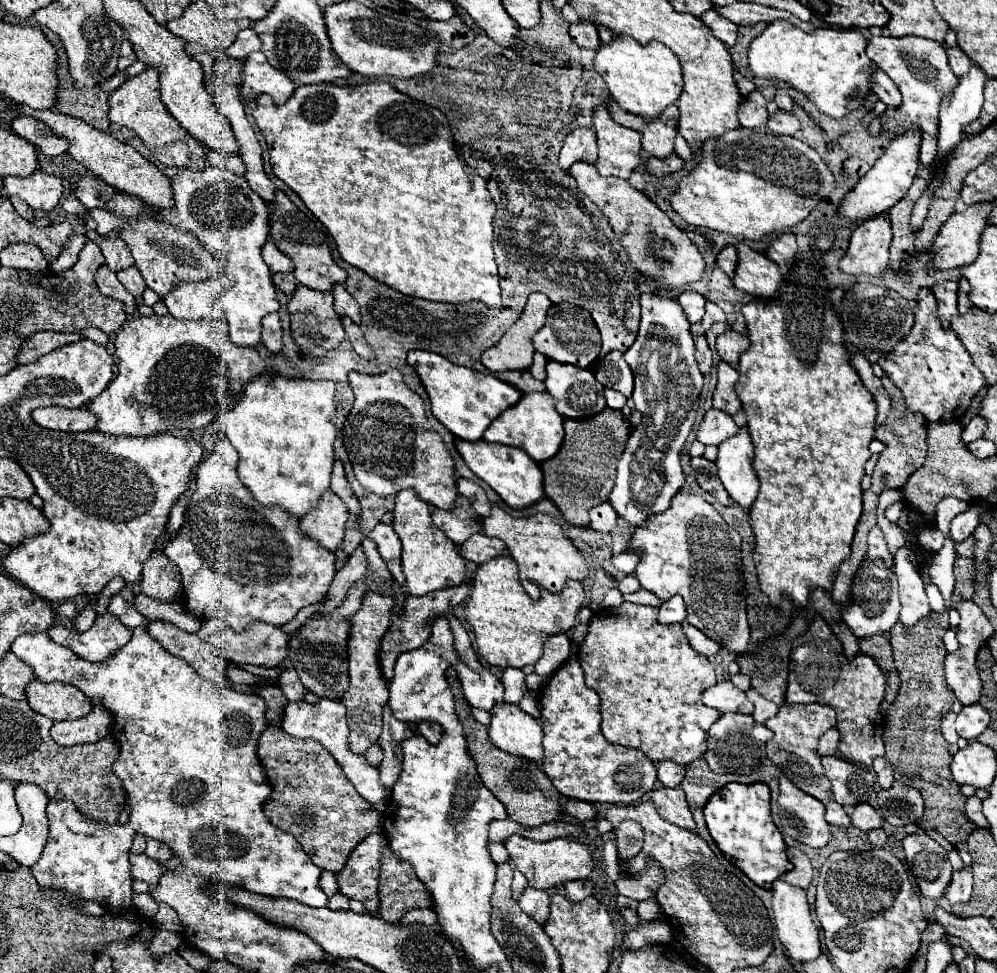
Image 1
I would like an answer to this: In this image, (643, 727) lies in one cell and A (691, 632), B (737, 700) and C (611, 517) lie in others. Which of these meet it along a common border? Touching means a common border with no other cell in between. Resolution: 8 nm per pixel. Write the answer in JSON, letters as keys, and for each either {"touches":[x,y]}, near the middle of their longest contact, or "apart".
{"A":{"touches":[690,643]},"B":{"touches":[707,705]},"C":"apart"}

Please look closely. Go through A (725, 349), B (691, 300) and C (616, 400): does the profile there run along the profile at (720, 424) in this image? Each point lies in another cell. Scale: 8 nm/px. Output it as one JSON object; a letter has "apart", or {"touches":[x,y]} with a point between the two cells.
{"A":"apart","B":"apart","C":"apart"}

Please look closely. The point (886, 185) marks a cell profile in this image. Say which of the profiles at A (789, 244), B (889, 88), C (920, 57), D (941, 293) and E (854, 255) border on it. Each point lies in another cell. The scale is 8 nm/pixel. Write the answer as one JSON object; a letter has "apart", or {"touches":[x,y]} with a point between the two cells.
{"A":"apart","B":"apart","C":{"touches":[907,131]},"D":"apart","E":{"touches":[870,218]}}

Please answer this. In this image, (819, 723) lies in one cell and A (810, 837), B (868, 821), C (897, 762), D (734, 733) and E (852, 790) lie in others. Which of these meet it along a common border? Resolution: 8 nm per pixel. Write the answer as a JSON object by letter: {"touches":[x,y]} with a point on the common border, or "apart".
{"A":{"touches":[809,795]},"B":{"touches":[849,816]},"C":"apart","D":{"touches":[769,739]},"E":{"touches":[830,785]}}

